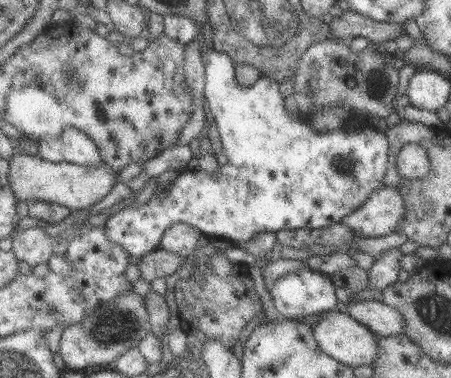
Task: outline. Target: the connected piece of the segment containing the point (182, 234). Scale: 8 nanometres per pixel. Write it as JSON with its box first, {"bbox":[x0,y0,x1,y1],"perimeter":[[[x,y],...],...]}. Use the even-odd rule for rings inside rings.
{"bbox":[158,223,204,258],"perimeter":[[[174,223],[163,232],[158,248],[189,258],[194,254],[198,239],[204,235],[196,227],[186,223]]]}

